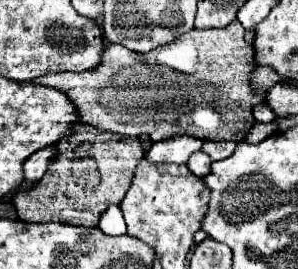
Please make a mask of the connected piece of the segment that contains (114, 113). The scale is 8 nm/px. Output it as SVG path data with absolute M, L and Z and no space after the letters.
M234 20L224 30L190 30L178 40L158 46L148 54L132 52L122 44L108 44L104 50L104 60L100 62L100 68L96 68L96 72L60 72L40 76L40 80L32 82L52 86L70 96L76 108L80 108L80 120L100 130L116 132L130 138L148 134L152 142L168 140L182 134L200 140L242 142L250 128L256 124L252 108L266 100L250 88L250 76L258 66L254 60L254 48L250 42L244 40L244 32L246 30L238 20Z

